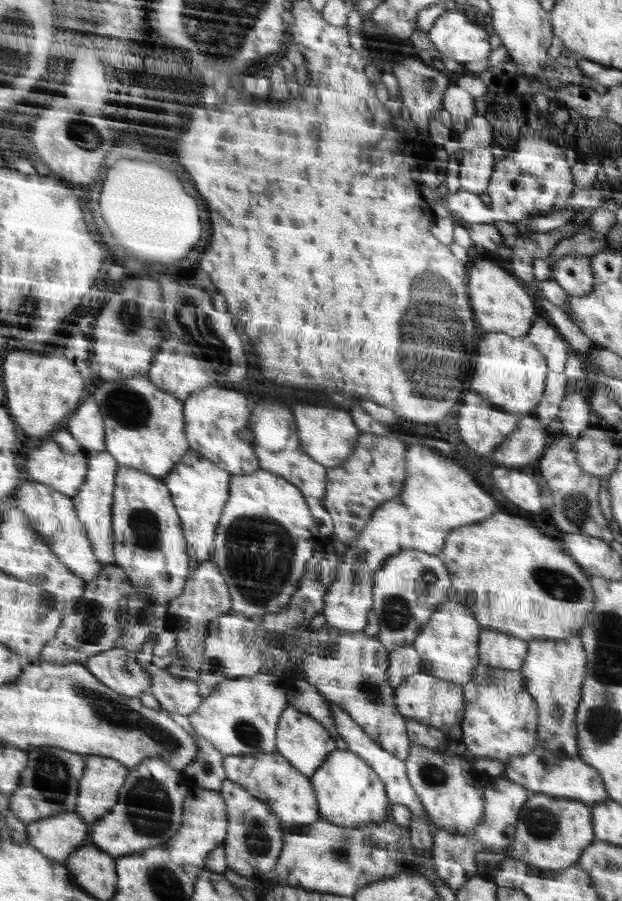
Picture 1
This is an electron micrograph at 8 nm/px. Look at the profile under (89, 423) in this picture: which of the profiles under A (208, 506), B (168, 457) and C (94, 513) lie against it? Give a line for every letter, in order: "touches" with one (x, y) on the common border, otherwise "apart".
A: apart
B: touches (105, 417)
C: touches (99, 452)

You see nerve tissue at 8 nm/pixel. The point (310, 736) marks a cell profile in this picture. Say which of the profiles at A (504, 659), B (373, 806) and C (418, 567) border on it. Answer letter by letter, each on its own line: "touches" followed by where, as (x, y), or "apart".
A: apart
B: touches (323, 762)
C: apart

